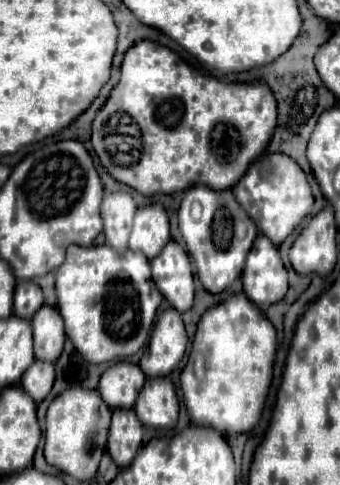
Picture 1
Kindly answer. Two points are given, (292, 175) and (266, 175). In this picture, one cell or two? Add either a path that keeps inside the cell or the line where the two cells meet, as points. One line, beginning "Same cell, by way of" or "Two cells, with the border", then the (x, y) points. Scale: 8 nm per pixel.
Same cell, by way of (279, 171)

